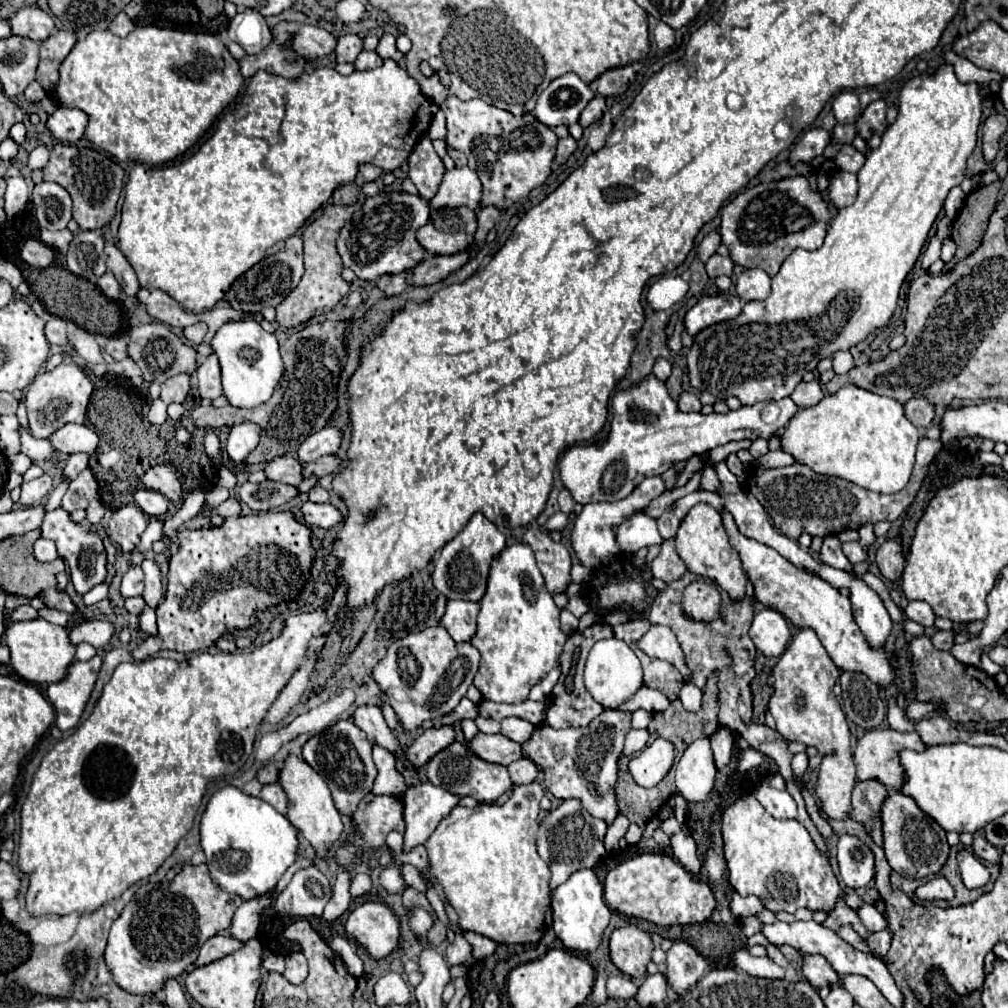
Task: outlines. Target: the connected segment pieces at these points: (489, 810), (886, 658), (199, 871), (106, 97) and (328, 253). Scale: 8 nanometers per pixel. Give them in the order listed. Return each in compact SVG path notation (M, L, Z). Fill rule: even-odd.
M537 781L515 785L505 805L479 803L475 809L455 807L427 839L429 871L443 885L447 901L459 915L459 927L493 939L495 943L537 943L551 927L551 871L549 865L537 855L537 829L539 829L539 801L543 789Z
M723 511L723 523L729 533L731 545L739 553L743 569L755 587L755 599L759 603L763 603L771 609L777 609L797 627L811 627L817 633L817 637L821 639L821 643L827 649L833 663L841 671L865 673L871 681L875 681L875 685L879 685L883 689L893 685L893 681L897 677L897 669L893 667L895 653L887 651L885 647L871 649L871 645L867 645L867 639L863 637L859 625L855 625L849 597L843 597L835 587L831 587L827 581L815 577L813 573L795 567L791 561L781 557L775 549L771 549L759 541L753 541L749 537L743 537L739 533L731 513Z
M185 865L173 883L141 885L109 933L105 963L115 983L133 995L159 991L165 979L179 977L195 963L201 945L209 937L231 925L231 917L241 903L239 895L227 893L211 881L207 865Z
M149 25L149 27L137 27L135 31L131 31L123 39L113 35L111 31L93 31L85 39L79 39L75 43L75 47L71 49L71 53L67 55L67 59L59 67L59 83L51 91L51 97L59 103L59 107L69 107L69 109L75 107L75 109L81 109L81 111L85 111L89 115L89 123L87 123L87 129L85 129L85 139L91 141L93 145L105 149L107 153L111 153L119 161L135 161L135 163L147 163L147 165L161 165L161 163L173 161L177 155L183 155L187 149L191 149L197 143L197 139L211 127L215 117L237 97L241 85L243 85L243 77L239 73L237 61L229 55L225 45L215 35L183 33L183 31L175 31L175 29L161 29L161 27Z
M329 203L327 207L323 207L321 217L317 217L315 223L307 225L307 229L303 231L305 273L303 273L299 285L285 297L285 301L281 301L277 305L275 321L281 327L285 327L285 329L299 327L299 325L307 323L317 311L337 305L349 293L349 283L345 283L341 277L343 263L341 263L341 257L337 255L337 249L335 249L335 237L339 235L339 229L345 225L345 221L353 215L353 211L357 211L357 207L353 207L353 205L337 207L335 203Z

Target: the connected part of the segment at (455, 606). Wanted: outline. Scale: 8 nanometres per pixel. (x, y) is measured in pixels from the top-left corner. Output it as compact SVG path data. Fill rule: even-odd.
M447 601L441 627L445 627L455 641L471 641L477 629L477 615L479 615L479 603Z

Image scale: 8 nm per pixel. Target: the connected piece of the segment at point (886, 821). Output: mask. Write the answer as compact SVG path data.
M889 793L889 797L883 803L881 817L885 841L883 849L893 871L897 871L901 877L907 879L923 879L941 871L949 855L945 831L931 817L927 817L911 797L903 793Z

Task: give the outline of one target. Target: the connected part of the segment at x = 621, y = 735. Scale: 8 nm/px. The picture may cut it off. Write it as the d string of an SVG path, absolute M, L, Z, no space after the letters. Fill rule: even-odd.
M605 709L599 715L599 729L535 729L531 739L521 743L523 755L531 759L537 767L541 767L545 775L545 787L557 797L557 799L581 799L583 807L593 815L609 825L619 815L617 803L615 803L615 781L617 781L617 761L623 751L625 735L631 729L631 713L621 713L613 709Z

